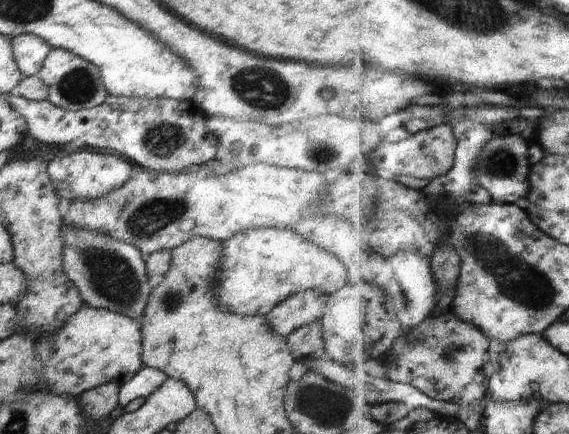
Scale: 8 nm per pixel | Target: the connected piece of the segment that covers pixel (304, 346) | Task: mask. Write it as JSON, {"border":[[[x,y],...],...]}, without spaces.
{"border":[[[321,321],[304,325],[287,336],[287,343],[296,362],[314,361],[326,356]]]}

